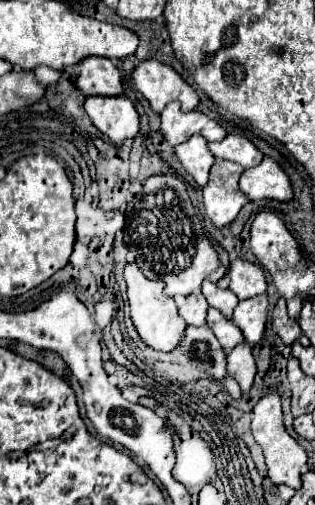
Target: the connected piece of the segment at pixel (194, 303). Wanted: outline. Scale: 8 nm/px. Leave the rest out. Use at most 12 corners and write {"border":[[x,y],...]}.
{"border":[[197,289],[179,307],[187,325],[205,325],[207,305]]}

